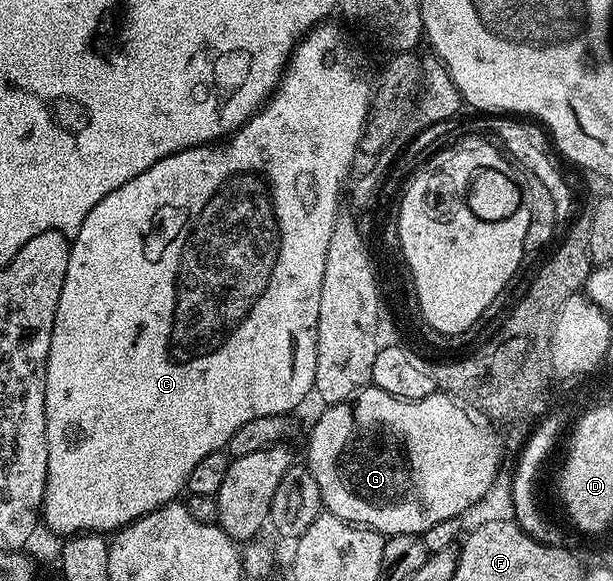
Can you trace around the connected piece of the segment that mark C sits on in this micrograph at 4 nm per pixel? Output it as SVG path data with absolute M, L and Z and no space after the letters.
M317 23L296 42L288 64L285 65L283 73L280 74L280 82L272 90L272 96L260 106L257 113L245 121L239 129L228 134L227 137L206 145L195 145L193 149L183 149L177 153L170 153L166 159L158 159L154 167L146 167L142 175L134 175L130 183L122 183L118 191L110 191L106 199L102 199L82 219L78 235L71 238L68 251L68 262L66 263L66 279L62 283L62 295L58 299L58 311L54 315L54 331L50 335L50 355L46 367L46 491L44 492L44 507L42 510L42 521L49 525L56 533L63 535L75 535L77 533L98 533L101 535L115 534L116 530L123 529L132 521L137 521L142 515L146 515L155 509L161 509L163 505L171 505L177 500L181 492L185 492L190 471L206 455L219 453L227 446L230 435L242 427L242 423L250 423L255 417L266 415L288 415L293 411L295 405L304 401L307 393L311 394L314 389L314 367L316 366L316 328L318 327L318 303L322 295L322 271L326 265L326 247L329 243L332 224L336 221L340 205L340 188L344 185L344 176L348 168L353 168L358 157L360 140L364 138L364 126L368 120L368 110L372 104L373 82L370 80L369 70L360 68L361 50L356 50L350 42L344 38L344 33L336 25L329 23Z

